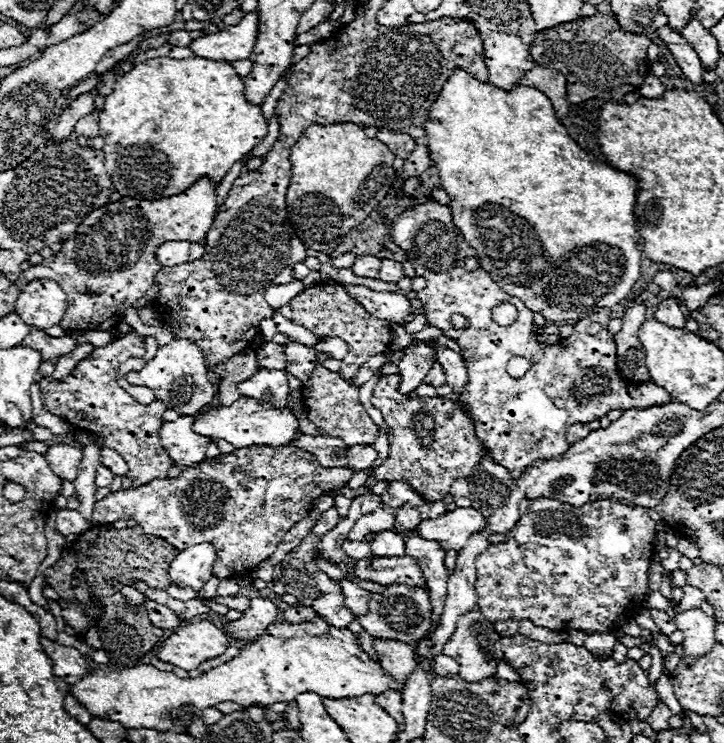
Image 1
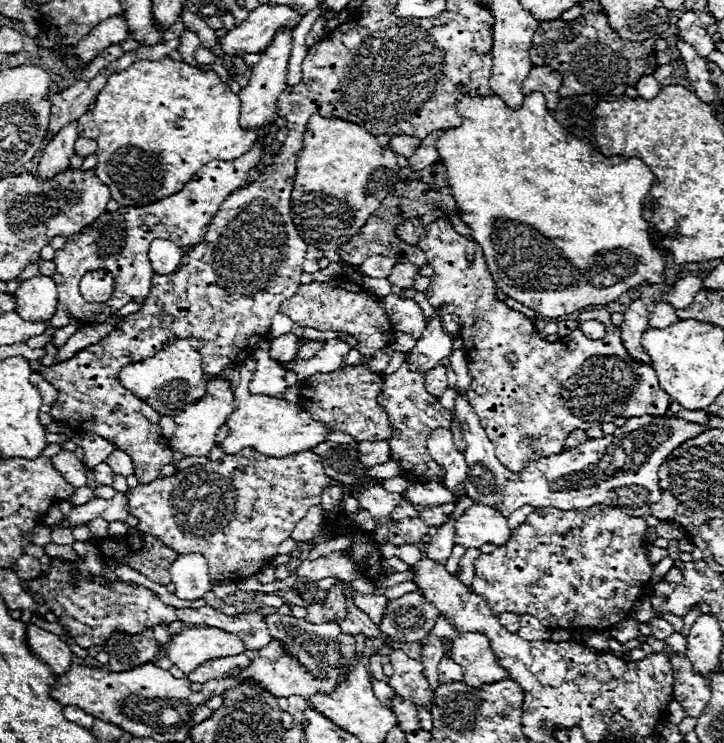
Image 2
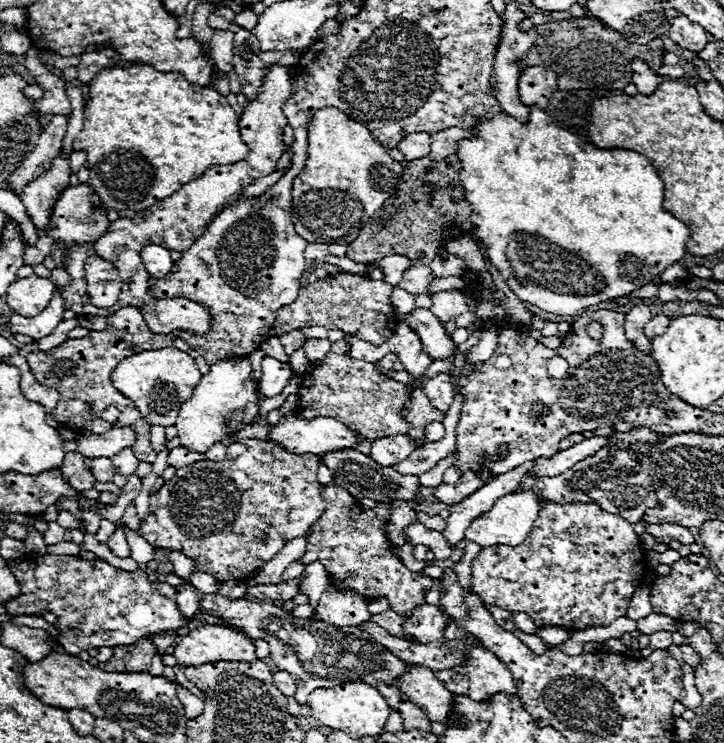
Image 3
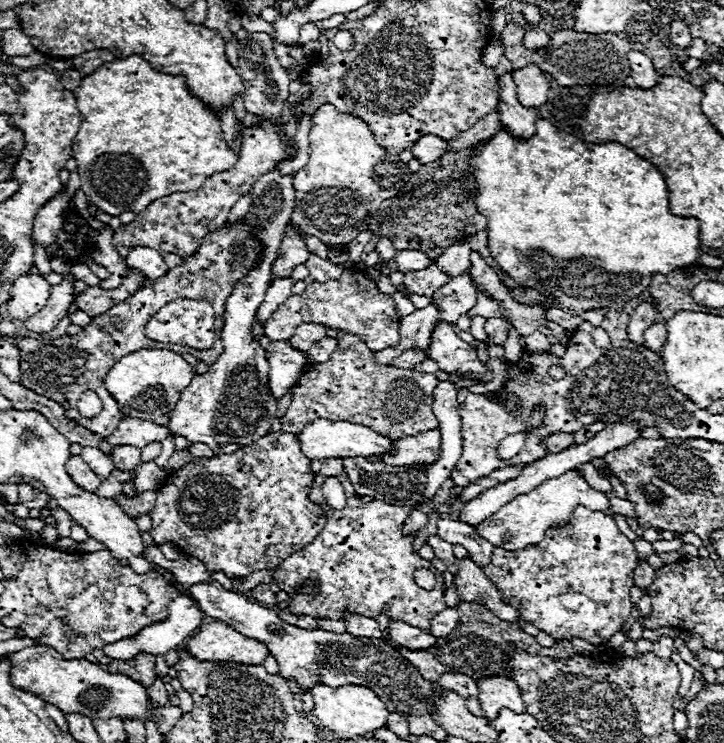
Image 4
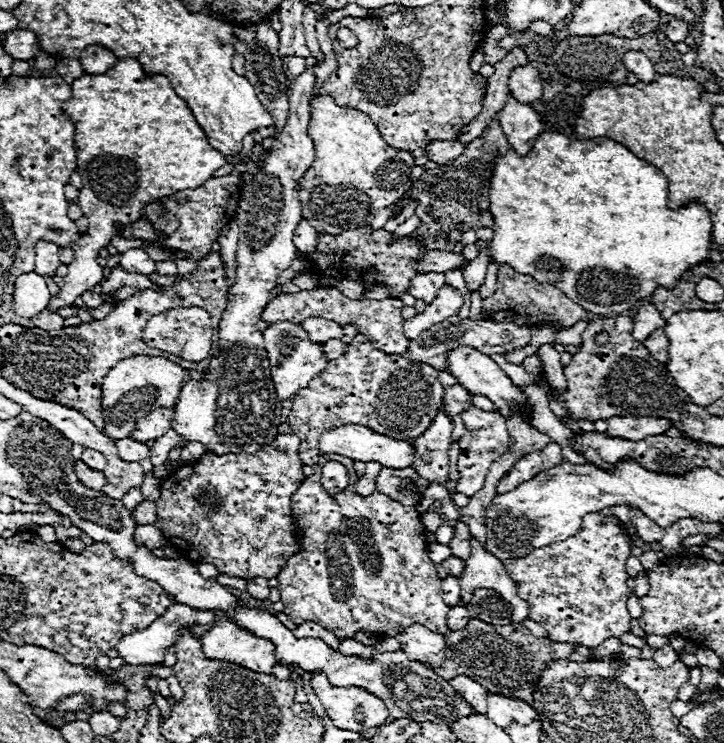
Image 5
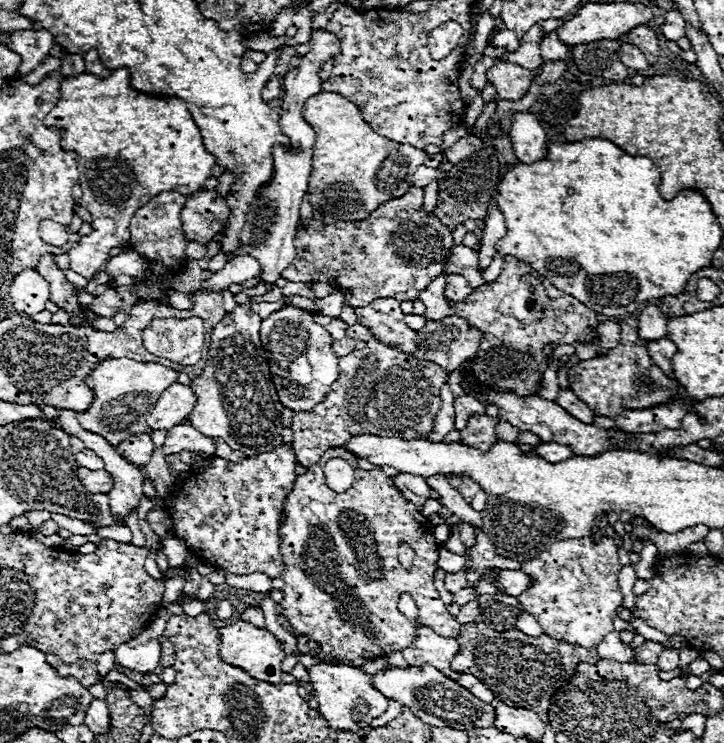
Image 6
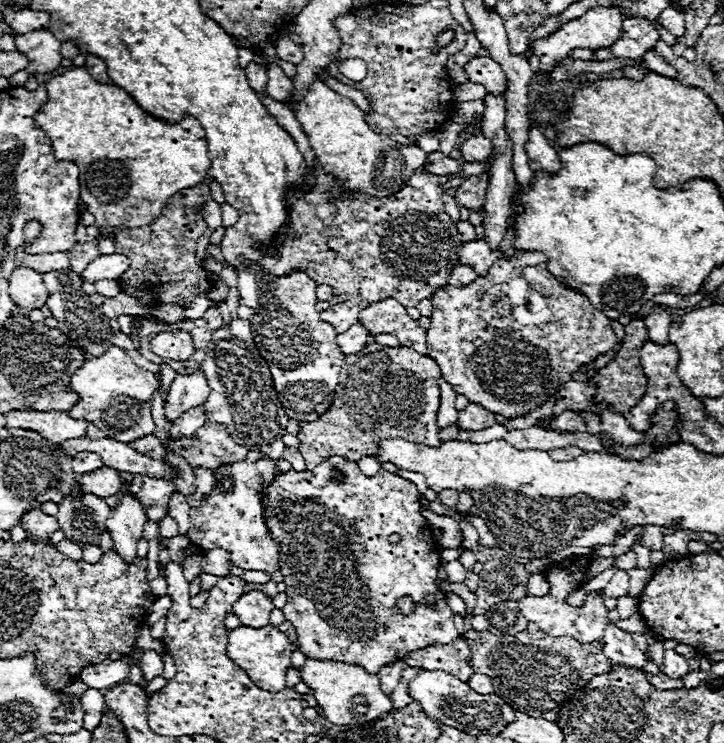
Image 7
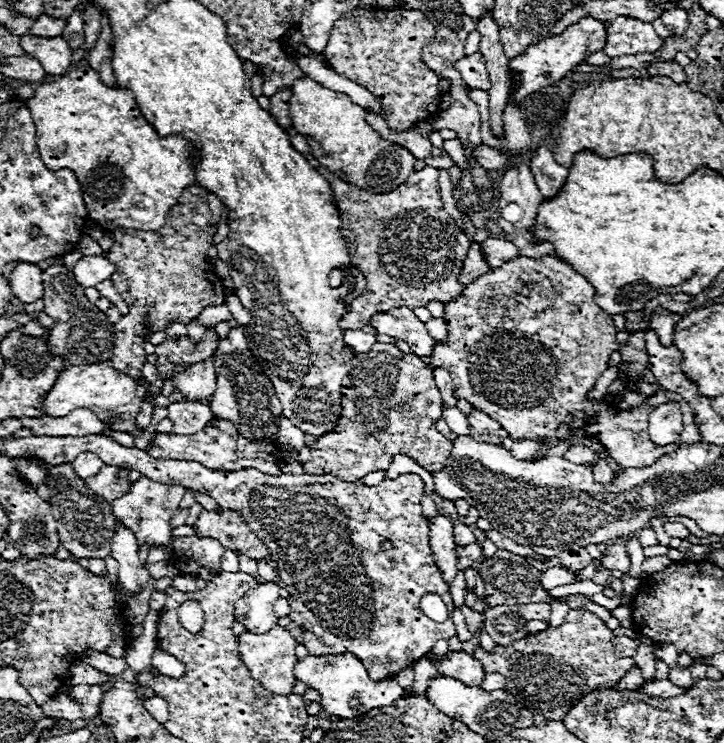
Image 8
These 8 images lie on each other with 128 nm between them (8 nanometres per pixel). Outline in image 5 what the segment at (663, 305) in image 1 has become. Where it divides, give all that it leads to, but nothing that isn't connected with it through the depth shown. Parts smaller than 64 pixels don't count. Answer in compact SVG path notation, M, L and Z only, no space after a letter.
M662 328L654 330L642 344L650 350L650 354L654 354L654 358L658 362L664 362L664 364L668 362L668 346L670 346L670 342L668 342L668 338L666 338Z

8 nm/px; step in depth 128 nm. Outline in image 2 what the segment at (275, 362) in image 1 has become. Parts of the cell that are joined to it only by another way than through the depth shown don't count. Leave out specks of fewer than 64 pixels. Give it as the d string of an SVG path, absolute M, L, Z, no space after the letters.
M290 332L290 334L274 338L268 352L270 352L270 358L276 362L290 362L296 358L296 350L298 350L296 336Z

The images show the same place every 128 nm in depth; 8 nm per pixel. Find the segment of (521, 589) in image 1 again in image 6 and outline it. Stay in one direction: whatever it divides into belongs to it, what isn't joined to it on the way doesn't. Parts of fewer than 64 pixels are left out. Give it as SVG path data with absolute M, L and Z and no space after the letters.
M594 532L584 538L558 540L536 558L522 562L520 570L530 576L532 584L518 596L518 602L550 638L596 648L614 630L612 622L624 604L618 586L620 568L618 548L606 534L598 542L594 542Z

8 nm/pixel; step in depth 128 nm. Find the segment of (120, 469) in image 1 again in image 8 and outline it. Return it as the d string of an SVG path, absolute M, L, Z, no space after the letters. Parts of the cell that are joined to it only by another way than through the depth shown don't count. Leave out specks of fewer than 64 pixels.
M212 418L200 432L190 436L178 436L178 434L156 434L152 440L148 454L154 454L154 458L186 458L192 462L202 462L202 466L210 470L242 470L242 468L256 468L264 474L278 476L280 472L280 452L270 442L250 442L242 438L236 430L236 426L230 420L218 420Z

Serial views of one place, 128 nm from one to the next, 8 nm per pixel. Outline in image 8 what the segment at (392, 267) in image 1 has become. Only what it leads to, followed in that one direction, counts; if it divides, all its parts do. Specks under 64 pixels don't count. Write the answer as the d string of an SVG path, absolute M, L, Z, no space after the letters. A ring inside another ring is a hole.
M518 256L504 262L500 268L474 278L474 282L464 286L462 294L454 302L444 304L444 322L448 326L448 342L434 344L430 364L434 368L448 370L454 382L456 398L464 398L474 408L486 410L490 418L502 422L512 440L544 436L554 438L558 424L566 422L570 430L584 428L588 436L600 438L610 456L624 468L650 466L662 454L674 452L674 448L686 442L700 442L700 434L694 424L694 412L688 402L682 402L682 396L676 392L662 390L634 412L620 412L610 406L614 398L606 398L596 404L586 402L586 392L608 368L610 354L620 346L616 342L612 316L608 316L594 302L594 288L572 266L554 256ZM662 402L680 402L684 430L674 446L656 446L648 434L648 416L654 406L660 406Z

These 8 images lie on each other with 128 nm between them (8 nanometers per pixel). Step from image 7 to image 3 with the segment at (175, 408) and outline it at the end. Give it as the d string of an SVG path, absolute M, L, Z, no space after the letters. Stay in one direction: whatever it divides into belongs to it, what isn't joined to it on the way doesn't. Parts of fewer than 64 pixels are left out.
M112 428L104 434L82 436L76 440L76 444L78 444L78 452L82 456L112 458L114 454L118 454L118 450L130 448L134 444L134 430L132 428Z

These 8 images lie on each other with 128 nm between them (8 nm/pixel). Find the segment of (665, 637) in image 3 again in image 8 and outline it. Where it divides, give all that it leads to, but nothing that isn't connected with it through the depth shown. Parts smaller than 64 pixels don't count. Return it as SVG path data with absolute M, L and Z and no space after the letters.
M676 664L674 668L670 668L668 680L670 680L672 684L680 686L680 688L690 688L690 686L694 684L694 680L692 680L692 676L690 676L690 670L688 670L688 668L682 668L682 666L678 666L678 664Z

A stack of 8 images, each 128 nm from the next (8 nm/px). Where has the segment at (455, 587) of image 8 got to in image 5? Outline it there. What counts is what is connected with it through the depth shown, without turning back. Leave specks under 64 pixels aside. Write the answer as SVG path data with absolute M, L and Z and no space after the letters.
M438 542L428 546L428 556L430 556L430 560L432 560L434 564L442 564L444 558L450 556L450 554L452 554L450 548L448 548L448 546L442 546L442 544L438 544Z

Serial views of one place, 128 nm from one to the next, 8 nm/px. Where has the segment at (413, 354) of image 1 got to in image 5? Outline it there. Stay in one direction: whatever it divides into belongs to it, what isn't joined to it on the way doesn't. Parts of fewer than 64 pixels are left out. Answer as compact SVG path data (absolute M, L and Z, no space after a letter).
M480 250L480 254L464 266L464 272L462 274L464 274L464 282L468 284L468 292L474 292L474 290L478 290L482 286L488 264L490 264L488 252L486 250Z

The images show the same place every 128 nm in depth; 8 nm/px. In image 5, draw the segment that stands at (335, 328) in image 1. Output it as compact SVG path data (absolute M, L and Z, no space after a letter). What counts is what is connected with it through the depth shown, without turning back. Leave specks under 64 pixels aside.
M328 286L328 288L314 288L314 290L302 290L296 294L284 294L280 298L274 298L262 312L262 320L268 324L276 324L276 322L292 322L292 324L300 324L306 318L326 318L326 320L334 320L340 326L346 324L354 324L358 328L360 334L364 334L378 350L382 350L384 354L404 354L408 350L410 340L404 336L404 318L402 318L402 302L398 298L384 298L384 300L372 300L372 298L358 298L358 300L350 300L348 296L344 296L338 288Z

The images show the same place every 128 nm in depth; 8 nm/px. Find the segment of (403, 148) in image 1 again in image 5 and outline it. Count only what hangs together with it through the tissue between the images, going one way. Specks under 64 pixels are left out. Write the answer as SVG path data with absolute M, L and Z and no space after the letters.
M432 140L430 144L424 146L426 150L426 156L436 162L436 164L446 164L446 162L452 162L454 158L458 158L458 154L462 154L466 146L462 146L462 142L454 140L454 142L448 142L448 140Z

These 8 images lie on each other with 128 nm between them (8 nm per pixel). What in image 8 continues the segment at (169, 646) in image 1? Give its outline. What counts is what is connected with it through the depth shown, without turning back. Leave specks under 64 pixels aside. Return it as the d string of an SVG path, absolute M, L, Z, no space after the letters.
M274 626L272 630L264 634L252 634L244 632L238 636L238 656L244 662L244 666L250 670L252 678L258 680L266 690L272 694L290 694L292 684L294 684L294 666L298 658L294 656L296 642L294 638L280 626Z

